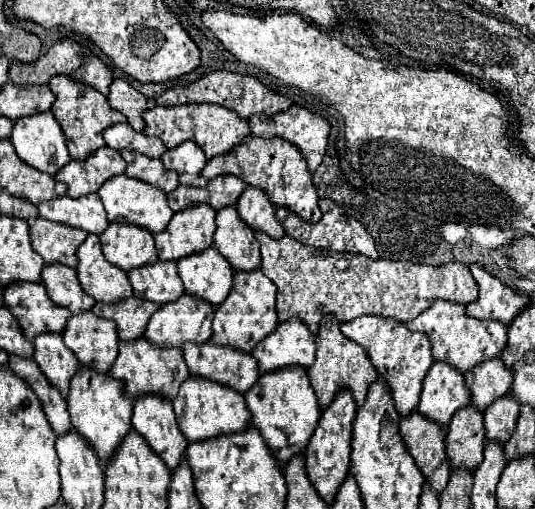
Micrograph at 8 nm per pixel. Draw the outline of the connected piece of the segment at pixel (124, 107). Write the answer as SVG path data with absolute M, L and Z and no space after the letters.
M116 77L112 81L110 93L108 93L108 103L112 105L112 109L126 115L132 129L136 129L136 131L144 129L142 111L148 109L148 99L140 91L136 91L126 79Z

